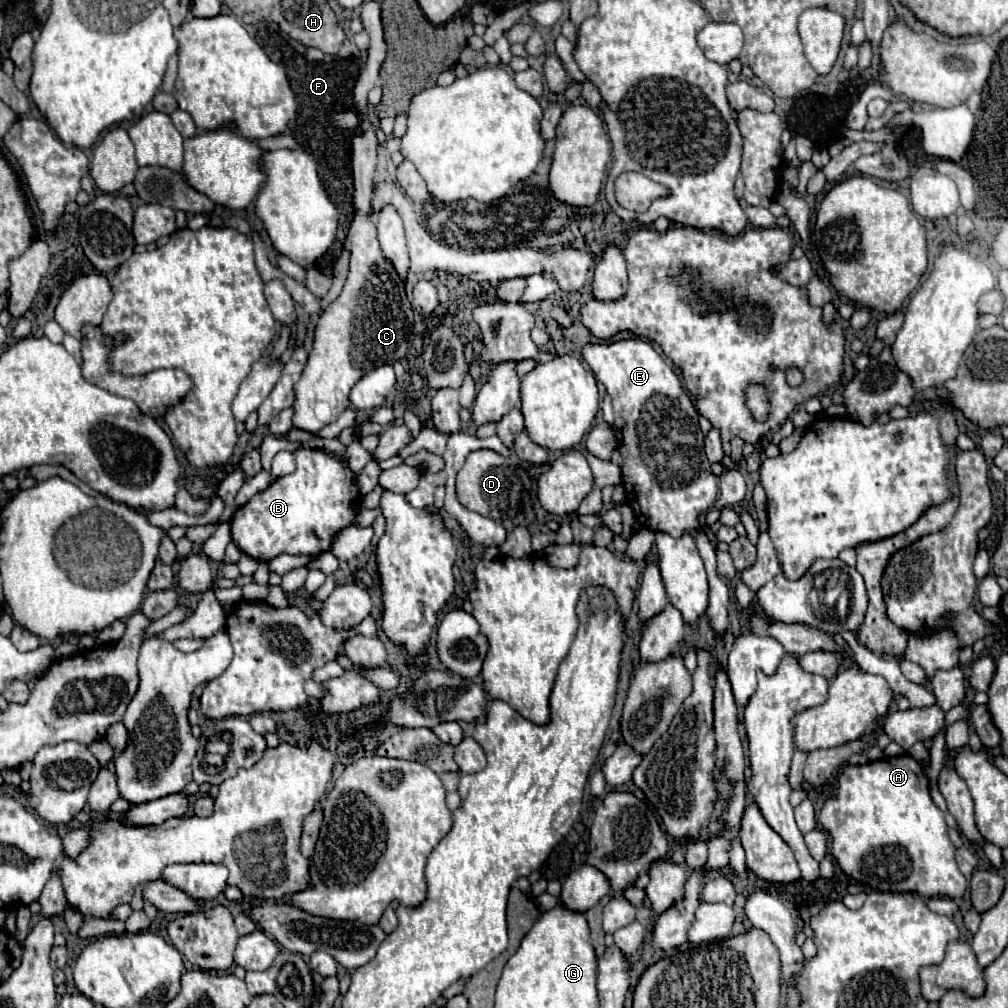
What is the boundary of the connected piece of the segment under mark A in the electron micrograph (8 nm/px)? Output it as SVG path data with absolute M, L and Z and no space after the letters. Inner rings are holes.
M906 753L898 755L898 757L884 757L884 759L878 759L878 761L870 761L866 765L846 765L844 771L840 773L840 777L838 777L836 797L828 799L822 807L822 811L820 811L820 823L832 837L832 855L838 861L838 865L842 867L842 871L846 875L854 877L856 881L860 881L864 887L874 887L878 891L910 891L910 893L918 893L918 895L924 895L924 897L950 897L950 899L962 899L962 895L968 887L968 881L960 873L960 869L956 865L956 859L954 859L956 847L952 845L952 841L948 837L948 825L944 821L944 813L934 805L934 801L930 797L926 771L914 757L910 757Z

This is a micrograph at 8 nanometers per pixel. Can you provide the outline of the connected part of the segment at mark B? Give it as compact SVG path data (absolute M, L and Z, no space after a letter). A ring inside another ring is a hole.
M298 449L294 457L294 473L272 481L232 517L232 541L258 561L270 561L280 553L320 555L330 549L332 537L340 529L354 523L360 511L360 491L344 461L322 449Z

